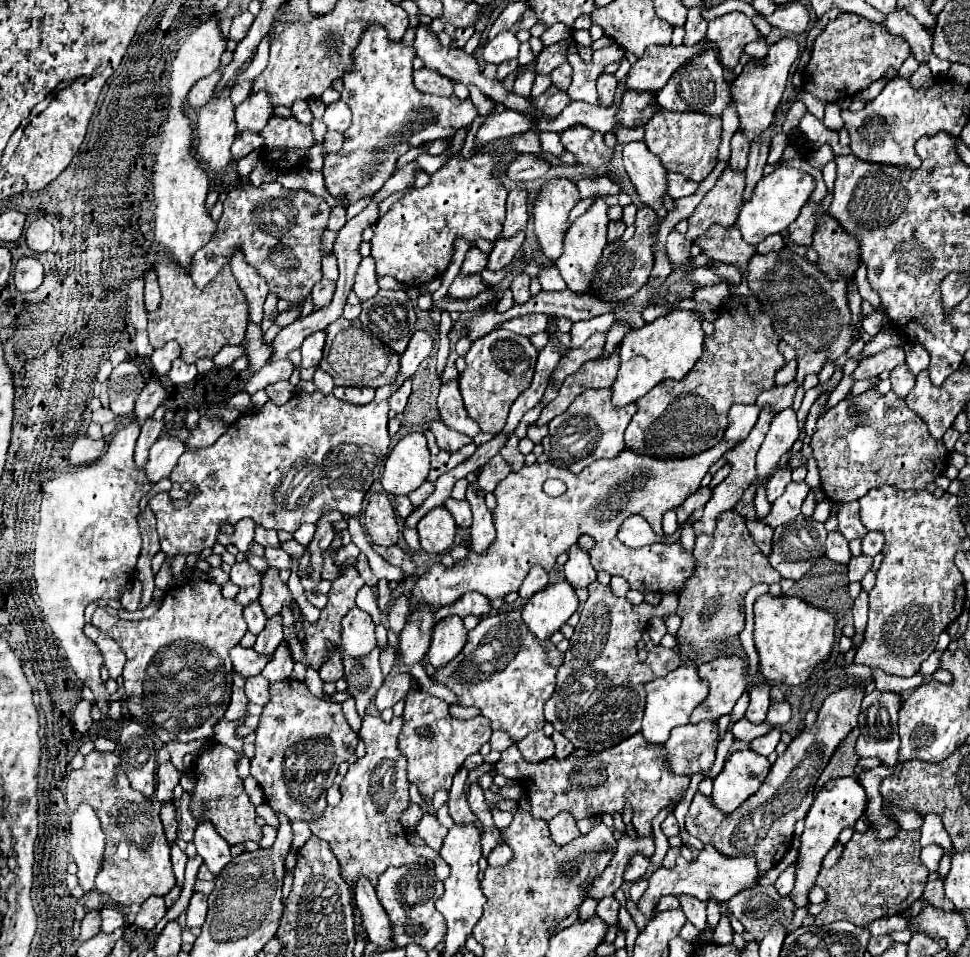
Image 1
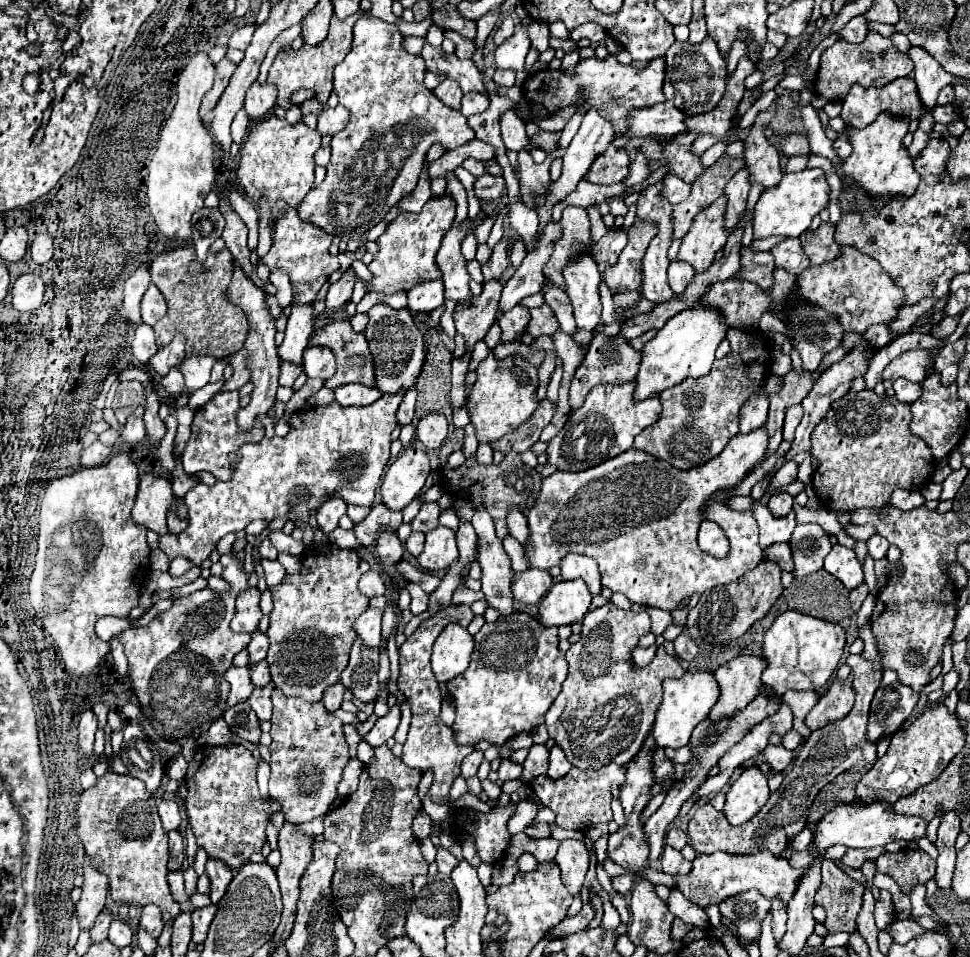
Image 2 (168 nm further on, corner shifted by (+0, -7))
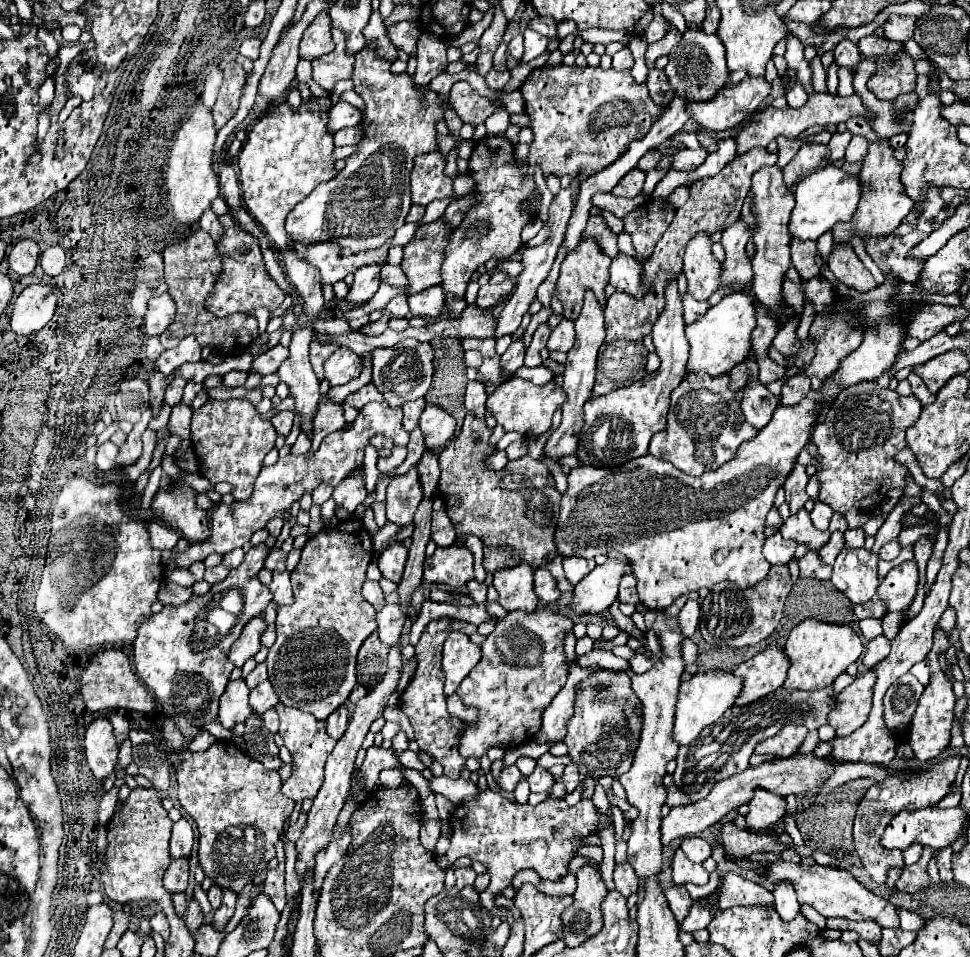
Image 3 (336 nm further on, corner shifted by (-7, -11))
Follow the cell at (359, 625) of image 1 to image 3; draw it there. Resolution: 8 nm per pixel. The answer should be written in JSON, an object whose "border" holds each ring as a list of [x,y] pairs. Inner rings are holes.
{"border":[[[386,604],[386,606],[376,614],[380,640],[386,642],[388,646],[394,646],[394,644],[400,640],[402,626],[404,626],[406,618],[408,618],[408,616],[402,614],[402,610],[400,610],[398,604]]]}

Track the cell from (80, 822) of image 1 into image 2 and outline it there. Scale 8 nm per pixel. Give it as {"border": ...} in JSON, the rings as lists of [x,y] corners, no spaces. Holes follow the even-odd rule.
{"border":[[[83,858],[83,894],[81,900],[77,902],[77,912],[81,918],[81,926],[89,928],[93,918],[97,918],[97,914],[103,910],[105,906],[105,896],[107,896],[107,876],[103,872],[99,872],[97,868],[93,868],[91,858]]]}

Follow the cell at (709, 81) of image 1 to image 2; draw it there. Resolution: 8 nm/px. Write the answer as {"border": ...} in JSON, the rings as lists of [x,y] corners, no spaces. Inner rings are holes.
{"border":[[[705,38],[699,44],[689,42],[675,42],[667,54],[667,74],[665,74],[665,98],[673,100],[679,110],[687,116],[705,114],[715,108],[715,104],[723,98],[727,86],[727,72],[725,72],[725,58],[719,54],[719,48],[713,38]]]}

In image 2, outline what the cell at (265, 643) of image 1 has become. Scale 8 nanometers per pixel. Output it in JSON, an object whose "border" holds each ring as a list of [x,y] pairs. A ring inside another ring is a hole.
{"border":[[[261,660],[261,662],[251,664],[249,670],[251,670],[251,680],[253,680],[255,686],[265,686],[265,684],[271,680],[271,678],[269,678],[271,674],[269,674],[269,670],[267,670],[267,660]]]}

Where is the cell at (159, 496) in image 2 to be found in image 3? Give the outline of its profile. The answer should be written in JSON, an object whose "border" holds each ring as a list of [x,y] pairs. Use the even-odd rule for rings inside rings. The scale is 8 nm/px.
{"border":[[[150,522],[148,524],[148,532],[150,532],[150,542],[154,548],[158,550],[172,550],[176,546],[176,542],[180,540],[180,534],[174,532],[172,528],[162,526],[160,522]]]}

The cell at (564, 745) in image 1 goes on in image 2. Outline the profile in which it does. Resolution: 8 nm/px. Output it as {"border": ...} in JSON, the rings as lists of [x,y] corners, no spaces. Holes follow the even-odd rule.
{"border":[[[555,744],[555,746],[551,748],[551,756],[549,756],[549,772],[547,772],[547,776],[549,776],[551,780],[555,780],[555,778],[565,776],[569,770],[571,770],[571,762],[567,762],[563,750],[559,750],[559,746]]]}

